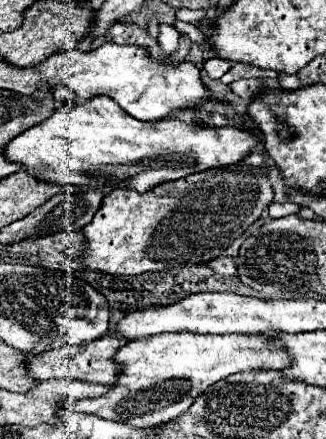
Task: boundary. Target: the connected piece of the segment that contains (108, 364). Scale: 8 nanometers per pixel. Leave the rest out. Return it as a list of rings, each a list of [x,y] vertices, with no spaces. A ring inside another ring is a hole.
[[[104,335],[96,341],[90,341],[86,345],[66,345],[56,351],[46,351],[36,357],[28,359],[28,369],[34,379],[80,379],[80,381],[92,381],[102,385],[114,385],[114,379],[118,377],[118,367],[114,367],[114,351],[118,347],[124,347],[126,339],[122,335]]]

